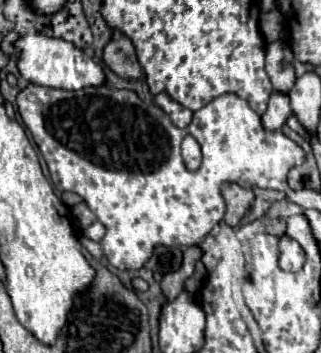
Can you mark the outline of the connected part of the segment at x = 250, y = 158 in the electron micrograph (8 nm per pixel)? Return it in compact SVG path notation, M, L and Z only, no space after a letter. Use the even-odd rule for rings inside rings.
M30 84L18 96L18 112L48 164L52 184L64 192L68 190L82 196L88 208L106 226L106 236L100 246L108 262L118 270L142 268L150 260L156 246L200 244L212 226L224 216L226 206L220 196L220 186L224 182L234 182L242 188L272 188L288 192L288 170L304 162L302 148L280 130L264 130L260 116L244 98L238 98L236 94L222 94L204 108L196 110L192 126L184 130L174 126L162 108L142 102L134 92L112 92L106 86L66 92ZM188 130L192 130L192 136L202 146L204 154L204 164L196 172L188 170L180 156L180 144Z

